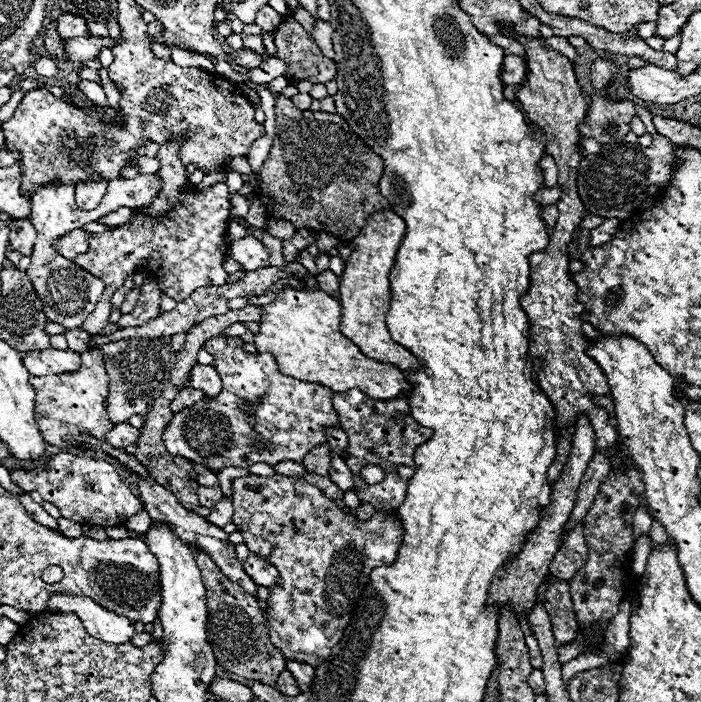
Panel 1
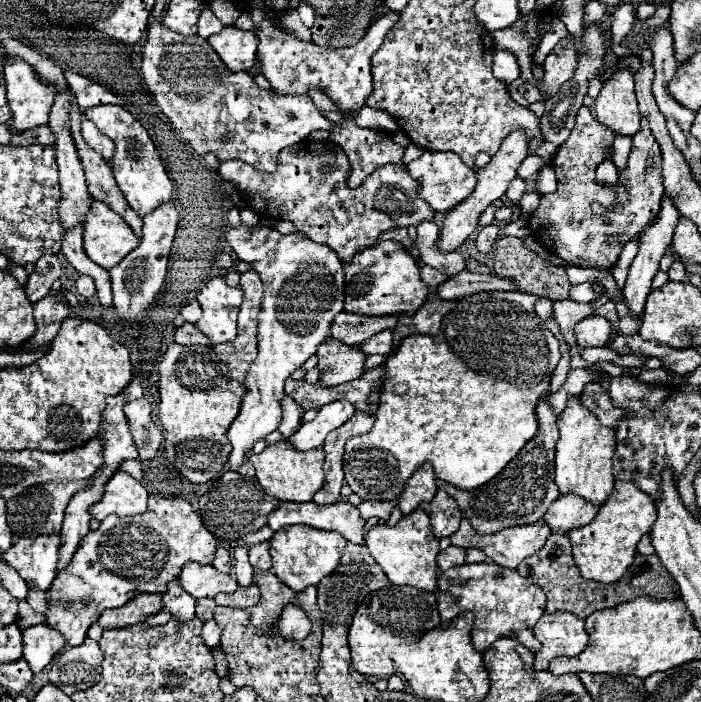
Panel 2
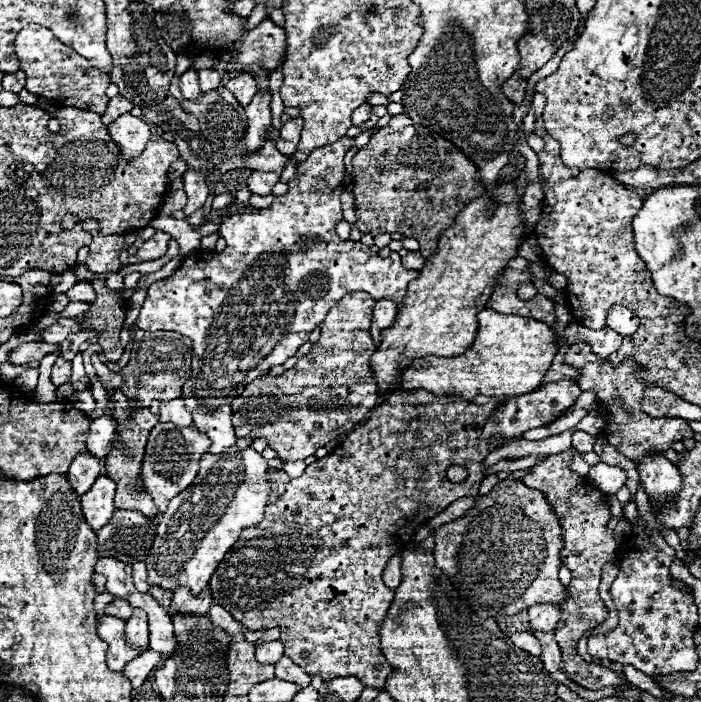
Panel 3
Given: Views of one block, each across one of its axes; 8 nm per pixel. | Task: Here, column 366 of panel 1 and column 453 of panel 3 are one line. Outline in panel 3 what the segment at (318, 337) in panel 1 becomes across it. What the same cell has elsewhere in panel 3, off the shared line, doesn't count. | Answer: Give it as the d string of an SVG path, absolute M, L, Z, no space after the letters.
M482 310L478 314L478 324L476 340L466 354L454 358L424 356L414 360L402 374L402 388L424 388L436 396L454 394L466 400L478 394L516 396L534 392L556 356L556 332L544 322L516 314L498 314L496 310Z

